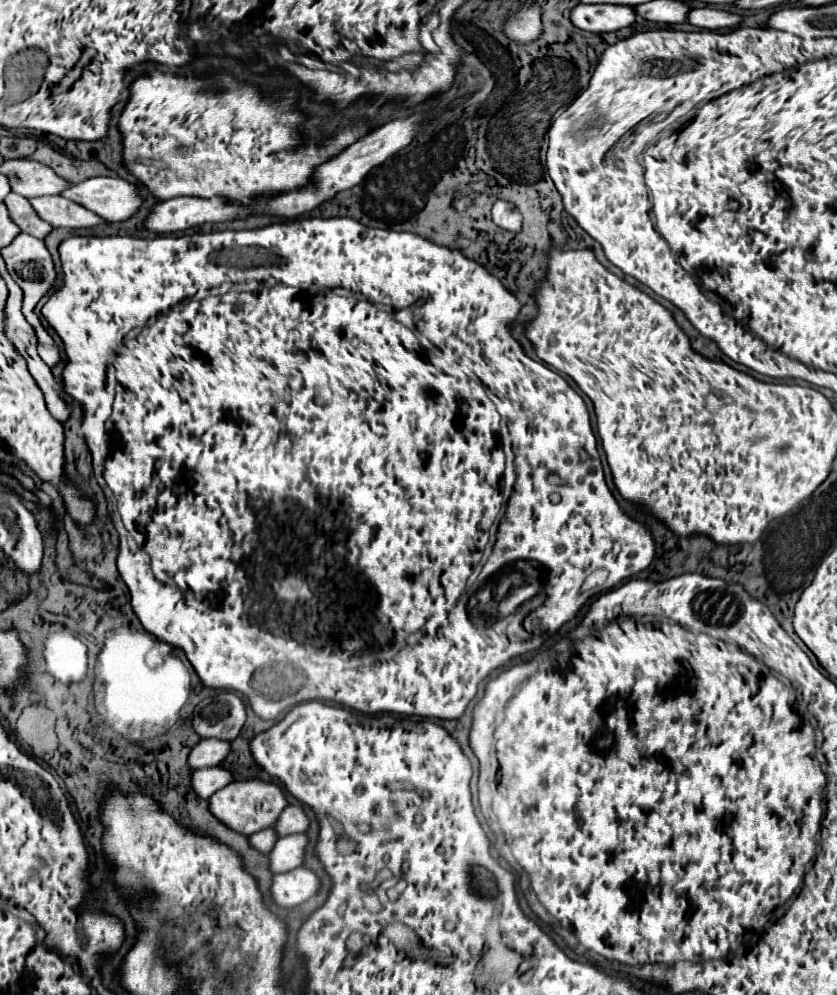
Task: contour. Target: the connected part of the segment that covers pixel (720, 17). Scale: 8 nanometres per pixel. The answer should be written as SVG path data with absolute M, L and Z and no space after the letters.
M691 9L689 11L689 23L707 31L717 31L717 29L729 29L741 23L741 17L723 9Z

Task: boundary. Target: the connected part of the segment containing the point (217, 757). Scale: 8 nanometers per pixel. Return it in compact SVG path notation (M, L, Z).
M201 739L193 751L189 753L189 765L193 769L203 769L203 767L215 767L221 765L231 751L231 743L223 739Z

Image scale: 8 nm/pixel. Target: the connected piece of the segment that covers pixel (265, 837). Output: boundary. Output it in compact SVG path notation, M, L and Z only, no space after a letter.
M269 827L269 829L265 829L265 831L253 833L253 835L249 837L251 845L253 845L255 849L259 849L261 853L271 853L271 849L273 849L275 843L277 843L277 839L279 839L279 835L277 835L275 827Z

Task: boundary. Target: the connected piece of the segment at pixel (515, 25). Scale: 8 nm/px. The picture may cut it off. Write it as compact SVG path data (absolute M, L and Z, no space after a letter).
M529 5L513 13L505 25L505 35L513 41L535 41L541 35L541 5Z

